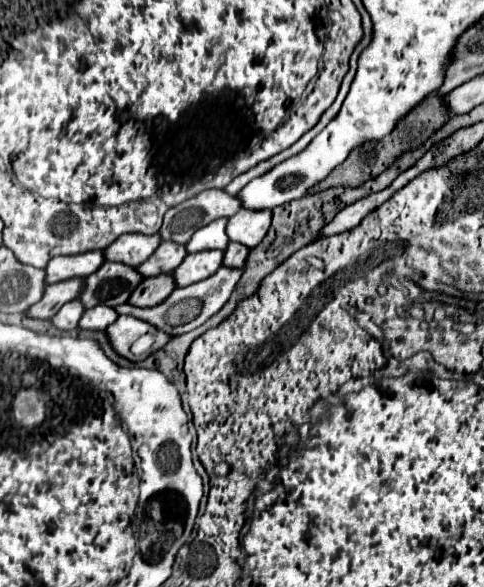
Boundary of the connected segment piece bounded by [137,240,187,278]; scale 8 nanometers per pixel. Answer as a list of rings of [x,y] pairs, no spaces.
[[[163,242],[161,248],[157,248],[153,252],[153,256],[149,260],[145,260],[137,270],[149,278],[149,276],[159,276],[159,274],[171,274],[187,256],[185,246],[177,244],[177,242]]]

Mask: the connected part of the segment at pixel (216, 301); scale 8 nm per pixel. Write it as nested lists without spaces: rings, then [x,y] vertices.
[[[221,266],[207,280],[201,280],[201,282],[197,282],[193,286],[175,288],[173,294],[165,302],[161,302],[161,304],[157,304],[153,308],[137,308],[137,306],[131,306],[131,304],[121,304],[115,310],[119,314],[129,314],[129,316],[135,316],[139,320],[145,320],[145,322],[153,324],[155,328],[159,328],[159,330],[163,330],[167,334],[179,336],[179,334],[185,334],[189,330],[195,330],[203,322],[207,322],[215,312],[221,310],[221,306],[229,300],[235,284],[239,282],[241,272],[243,272],[243,268],[225,268],[225,266]]]

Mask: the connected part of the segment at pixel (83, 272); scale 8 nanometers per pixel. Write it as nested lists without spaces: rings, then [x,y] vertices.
[[[103,250],[83,252],[81,256],[57,256],[47,264],[47,284],[89,276],[97,272],[97,268],[101,268],[103,262],[105,262]]]

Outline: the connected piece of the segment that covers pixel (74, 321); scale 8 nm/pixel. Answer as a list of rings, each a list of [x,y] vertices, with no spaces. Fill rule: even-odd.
[[[71,300],[51,318],[51,322],[61,330],[73,330],[73,328],[79,326],[79,320],[81,320],[83,312],[85,312],[83,304],[79,300]]]

